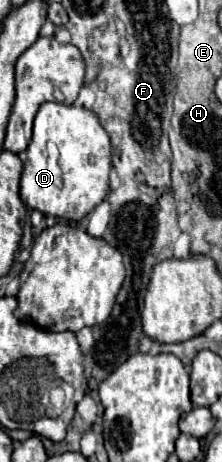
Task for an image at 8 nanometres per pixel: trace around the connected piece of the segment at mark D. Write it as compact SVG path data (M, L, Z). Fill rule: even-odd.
M44 102L40 106L20 180L20 196L28 208L40 210L46 216L78 222L108 196L110 170L110 136L92 110L60 102Z

